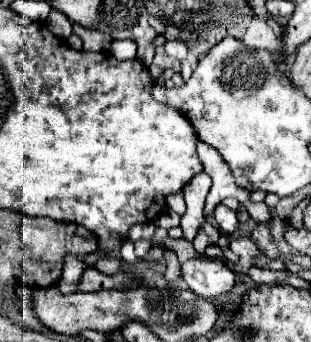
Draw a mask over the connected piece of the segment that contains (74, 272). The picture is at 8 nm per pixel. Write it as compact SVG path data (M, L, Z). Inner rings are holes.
M68 256L68 264L64 266L62 282L60 282L60 286L58 286L60 294L72 294L72 292L78 292L80 276L82 276L84 270L86 270L86 264L84 264L84 262L78 262L78 260L74 260L74 258Z

